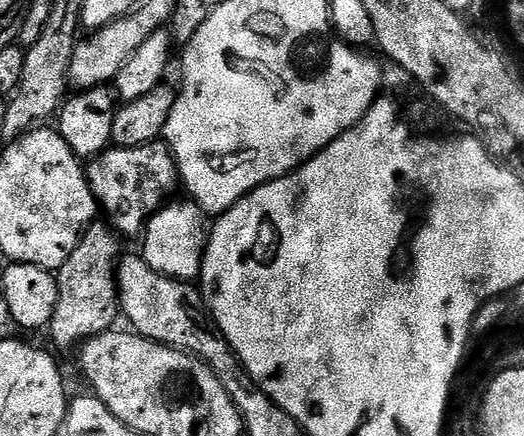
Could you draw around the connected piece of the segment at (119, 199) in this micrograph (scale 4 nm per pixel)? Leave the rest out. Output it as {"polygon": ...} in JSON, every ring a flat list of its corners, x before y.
{"polygon":[[154,142,151,144,140,144,130,148,119,148,110,146,105,151,92,157,87,164,87,183,89,194,93,197,96,207,101,208,109,215,108,223,114,233,122,237,133,236,142,231,149,217,166,203,169,191,173,188,173,183,178,183,177,166,173,162,173,155,169,150,168,144,164,142]]}

